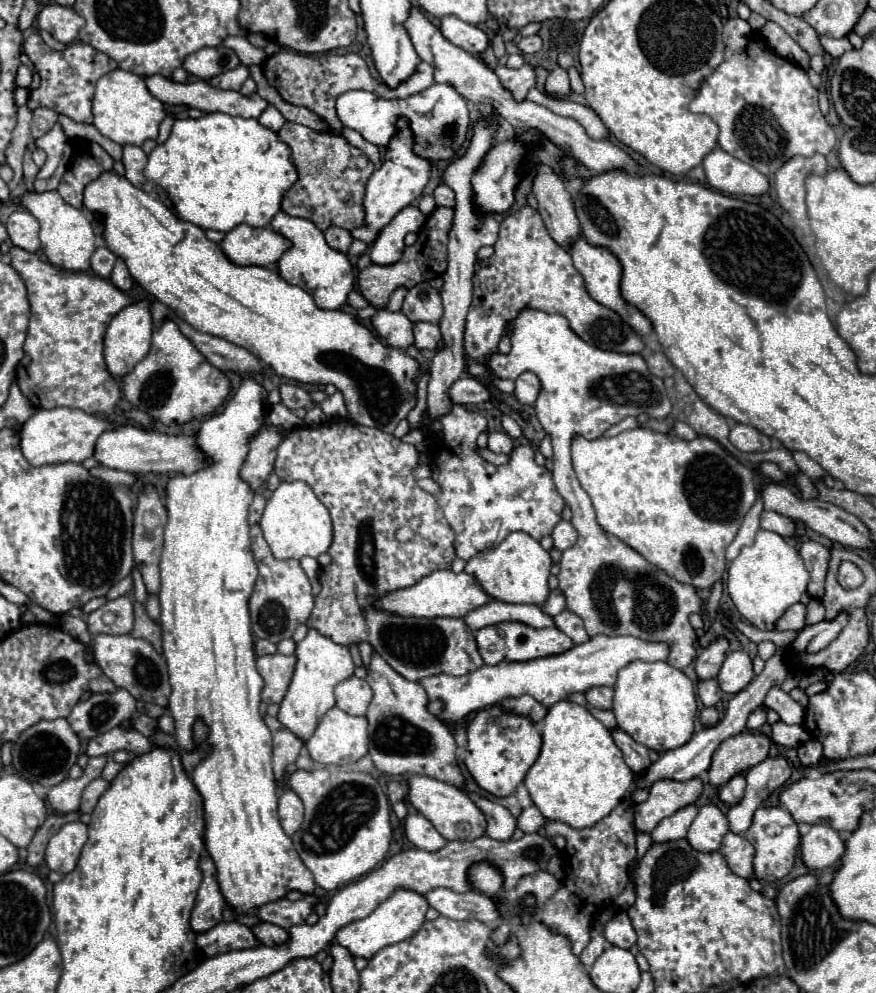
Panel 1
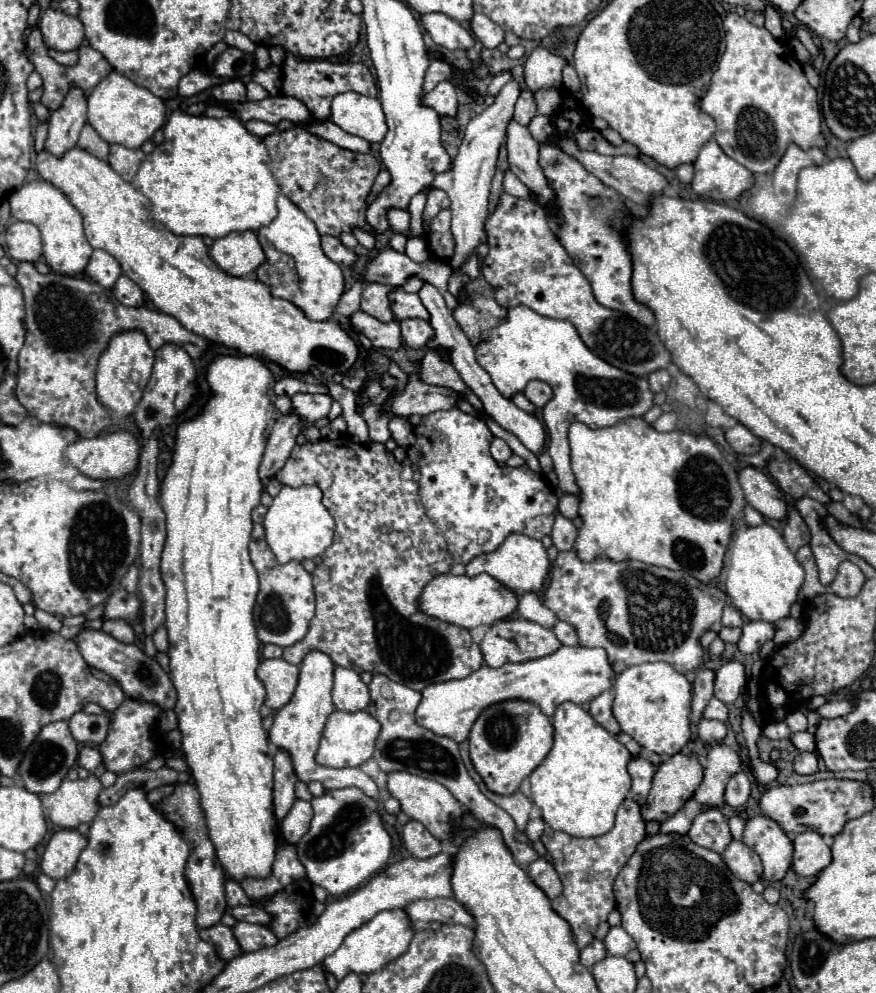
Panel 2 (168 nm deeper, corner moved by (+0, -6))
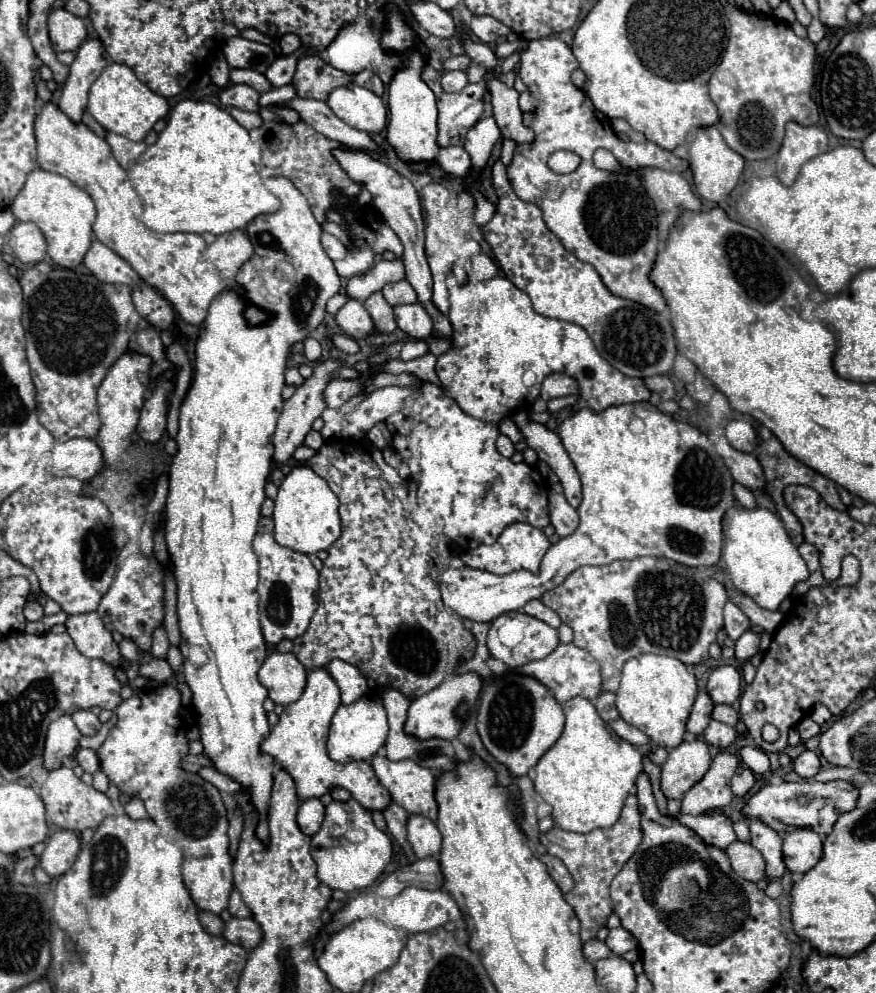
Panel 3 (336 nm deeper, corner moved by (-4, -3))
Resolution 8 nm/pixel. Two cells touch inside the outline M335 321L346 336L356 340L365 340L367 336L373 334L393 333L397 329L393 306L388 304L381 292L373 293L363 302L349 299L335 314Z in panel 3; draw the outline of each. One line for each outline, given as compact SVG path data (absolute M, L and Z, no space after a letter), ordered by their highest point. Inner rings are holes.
M381 292L370 295L363 305L372 317L377 334L389 334L397 329L393 306L388 304Z
M349 299L335 314L338 327L348 337L356 340L365 340L367 336L377 334L372 317L363 305L355 299Z

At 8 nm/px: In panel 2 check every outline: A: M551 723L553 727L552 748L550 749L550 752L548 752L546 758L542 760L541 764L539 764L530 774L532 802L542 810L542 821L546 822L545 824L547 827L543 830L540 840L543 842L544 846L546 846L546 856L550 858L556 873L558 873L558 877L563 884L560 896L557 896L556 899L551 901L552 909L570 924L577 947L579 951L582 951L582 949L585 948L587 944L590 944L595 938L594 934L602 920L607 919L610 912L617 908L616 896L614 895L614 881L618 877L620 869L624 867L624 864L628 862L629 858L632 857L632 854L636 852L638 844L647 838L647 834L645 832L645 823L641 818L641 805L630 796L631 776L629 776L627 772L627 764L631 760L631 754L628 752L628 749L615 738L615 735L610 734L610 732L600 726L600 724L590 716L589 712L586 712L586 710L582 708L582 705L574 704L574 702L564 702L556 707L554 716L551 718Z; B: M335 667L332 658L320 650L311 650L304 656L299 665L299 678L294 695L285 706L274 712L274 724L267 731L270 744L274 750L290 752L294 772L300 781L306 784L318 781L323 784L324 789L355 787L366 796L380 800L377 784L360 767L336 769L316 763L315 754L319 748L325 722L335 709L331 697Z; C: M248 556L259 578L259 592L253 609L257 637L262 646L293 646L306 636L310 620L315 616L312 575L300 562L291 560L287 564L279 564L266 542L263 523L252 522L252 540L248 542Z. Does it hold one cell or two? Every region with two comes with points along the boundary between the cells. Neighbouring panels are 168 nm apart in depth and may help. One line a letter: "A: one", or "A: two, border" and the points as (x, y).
A: two, border (629, 796), (617, 807), (612, 827), (601, 835), (578, 837), (565, 831), (547, 827)
B: one
C: one

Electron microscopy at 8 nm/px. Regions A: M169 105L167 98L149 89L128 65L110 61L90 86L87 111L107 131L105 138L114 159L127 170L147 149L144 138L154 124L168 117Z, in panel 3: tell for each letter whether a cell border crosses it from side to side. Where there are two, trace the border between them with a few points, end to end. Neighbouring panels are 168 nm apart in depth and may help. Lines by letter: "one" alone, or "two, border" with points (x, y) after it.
A: two, border (107, 132), (116, 132), (130, 140), (143, 141)

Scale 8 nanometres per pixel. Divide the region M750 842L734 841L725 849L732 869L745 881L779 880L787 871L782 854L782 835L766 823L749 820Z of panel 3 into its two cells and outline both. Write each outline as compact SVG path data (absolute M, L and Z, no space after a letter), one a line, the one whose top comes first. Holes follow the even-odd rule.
M749 820L750 843L765 859L765 872L768 880L779 880L787 871L782 854L782 835L768 827L766 823Z
M734 841L725 849L732 869L745 881L755 883L766 879L765 859L750 842Z

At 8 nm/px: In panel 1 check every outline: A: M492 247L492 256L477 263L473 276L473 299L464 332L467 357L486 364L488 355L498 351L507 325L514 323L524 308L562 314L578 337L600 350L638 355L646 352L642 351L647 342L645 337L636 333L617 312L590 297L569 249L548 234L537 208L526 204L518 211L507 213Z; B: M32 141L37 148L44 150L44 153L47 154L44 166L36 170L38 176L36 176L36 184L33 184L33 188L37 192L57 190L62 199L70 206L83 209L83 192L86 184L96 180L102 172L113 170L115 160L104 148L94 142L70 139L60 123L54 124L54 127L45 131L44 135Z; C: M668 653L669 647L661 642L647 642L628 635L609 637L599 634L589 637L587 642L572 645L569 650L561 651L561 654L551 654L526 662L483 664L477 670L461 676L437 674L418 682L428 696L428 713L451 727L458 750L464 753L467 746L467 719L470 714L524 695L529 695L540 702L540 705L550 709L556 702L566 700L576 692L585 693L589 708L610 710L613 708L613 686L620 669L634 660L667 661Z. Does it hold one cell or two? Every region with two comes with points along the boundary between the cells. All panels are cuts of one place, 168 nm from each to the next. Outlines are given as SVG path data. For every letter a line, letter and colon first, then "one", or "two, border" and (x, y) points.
A: one
B: two, border (73, 140), (67, 169), (61, 176), (57, 189)
C: two, border (612, 687), (606, 685), (594, 686), (585, 693)

